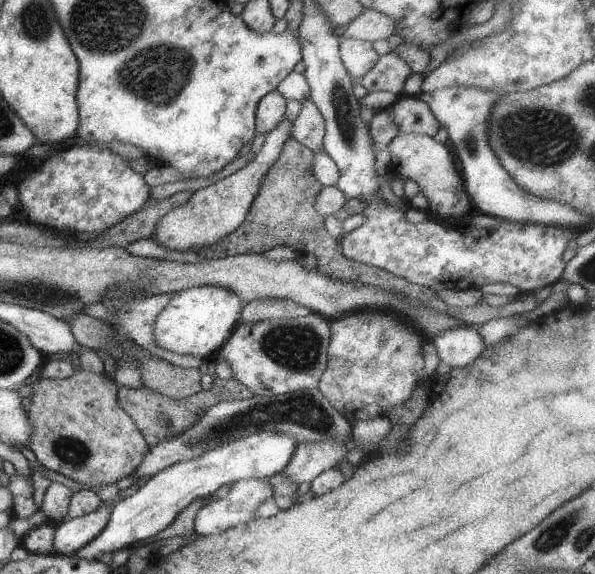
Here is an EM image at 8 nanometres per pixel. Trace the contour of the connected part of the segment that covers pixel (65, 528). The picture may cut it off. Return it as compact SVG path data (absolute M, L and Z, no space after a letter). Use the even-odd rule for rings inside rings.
M109 502L102 503L101 508L94 513L82 517L75 517L70 521L64 520L64 522L60 523L55 528L55 534L53 537L54 553L63 556L76 555L84 546L87 546L94 538L97 538L106 527L111 516L112 510L110 509L110 506L105 506L106 503Z

